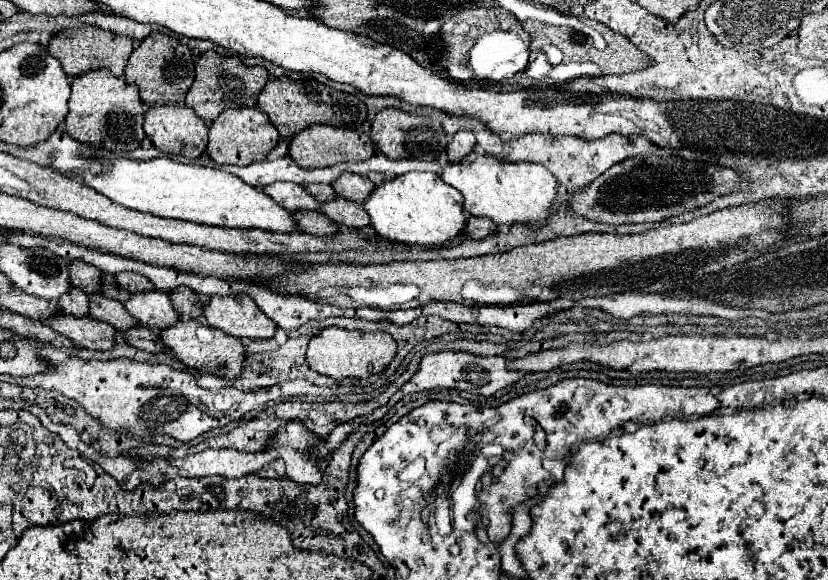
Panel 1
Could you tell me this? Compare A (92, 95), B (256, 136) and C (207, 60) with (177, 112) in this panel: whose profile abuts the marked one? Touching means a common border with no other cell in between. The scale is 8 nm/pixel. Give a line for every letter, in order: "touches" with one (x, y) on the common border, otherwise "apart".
A: touches (143, 122)
B: touches (207, 139)
C: touches (196, 114)

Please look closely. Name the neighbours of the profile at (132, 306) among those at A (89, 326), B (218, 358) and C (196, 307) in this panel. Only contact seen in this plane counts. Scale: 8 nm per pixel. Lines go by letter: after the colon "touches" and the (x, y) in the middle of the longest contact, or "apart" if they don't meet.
A: apart
B: touches (170, 326)
C: touches (173, 307)

